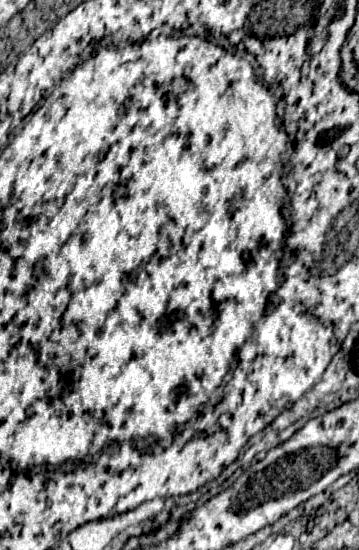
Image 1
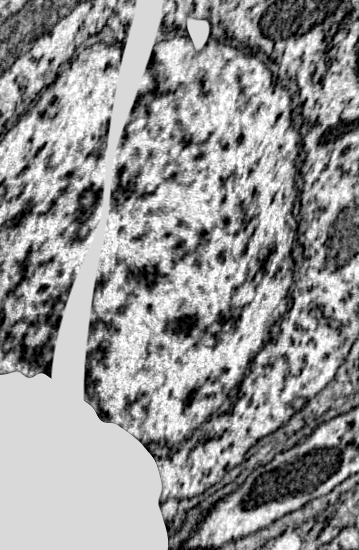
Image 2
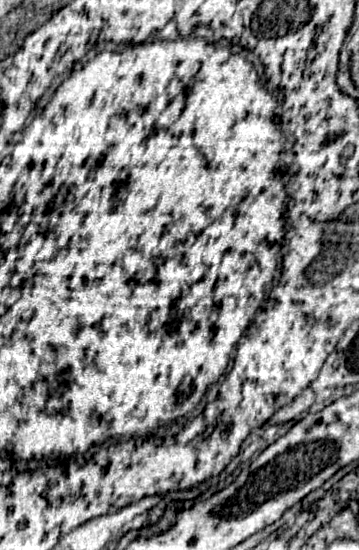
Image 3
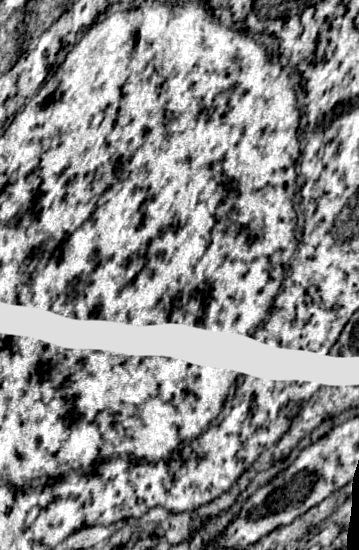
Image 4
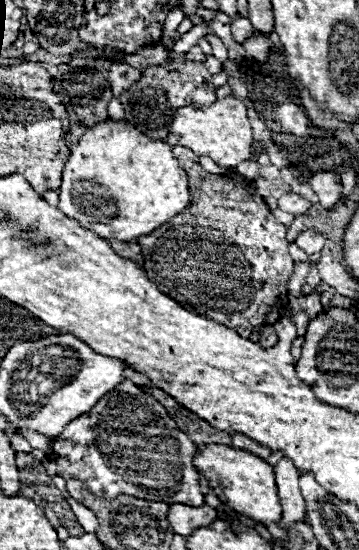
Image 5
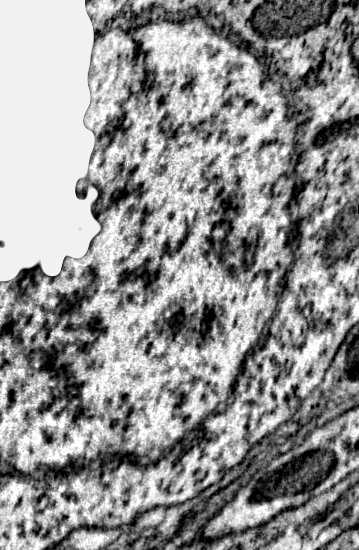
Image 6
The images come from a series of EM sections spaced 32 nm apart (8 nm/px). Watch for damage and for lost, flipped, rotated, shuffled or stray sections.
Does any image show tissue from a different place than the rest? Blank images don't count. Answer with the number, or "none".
5

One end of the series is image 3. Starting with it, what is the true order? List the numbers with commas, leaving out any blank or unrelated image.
3, 1, 2, 6, 4

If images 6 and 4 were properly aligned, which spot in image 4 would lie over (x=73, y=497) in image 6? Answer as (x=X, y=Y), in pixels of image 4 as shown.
(x=70, y=498)

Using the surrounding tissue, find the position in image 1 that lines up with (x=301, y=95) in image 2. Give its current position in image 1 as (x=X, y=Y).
(x=290, y=96)

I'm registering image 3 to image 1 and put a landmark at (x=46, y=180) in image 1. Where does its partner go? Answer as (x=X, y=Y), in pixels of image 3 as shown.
(x=46, y=186)

